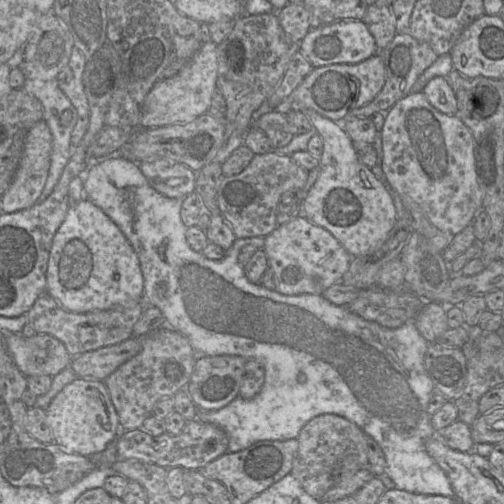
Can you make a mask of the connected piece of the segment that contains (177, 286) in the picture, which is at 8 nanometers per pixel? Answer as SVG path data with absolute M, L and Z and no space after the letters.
M114 158L92 165L86 172L83 188L84 199L90 200L94 205L99 207L118 226L135 250L143 274L143 301L147 306L155 306L160 309L164 316L165 326L184 335L198 356L241 356L247 360L256 360L263 363L265 367L265 381L260 392L254 398L245 400L238 396L230 404L217 411L197 409L197 420L213 424L225 432L228 439L227 452L239 452L259 441L285 441L297 438L302 427L312 418L322 414L336 414L356 424L366 435L372 437L377 442L382 449L386 460L384 473L394 482L396 489L416 494L442 495L450 498L455 497L455 493L447 475L431 458L425 448L425 442L436 435L436 431L431 425L431 416L427 411L429 401L436 389L425 368L425 354L429 342L427 342L418 331L415 325L415 320L409 320L399 328L389 329L382 327L375 322L370 322L361 318L349 311L346 306L337 306L331 303L325 299L322 294L284 295L276 290L269 290L260 283L250 282L245 275L244 267L238 262L238 255L240 254L240 250L247 245L253 245L258 249L263 249L265 237L236 238L232 247L226 252L223 259L210 260L206 258L202 252L194 251L186 240L187 227L181 220L183 199L168 198L158 193L149 185L146 177L139 168L139 164L128 159Z

